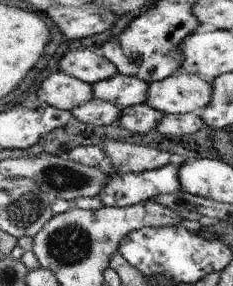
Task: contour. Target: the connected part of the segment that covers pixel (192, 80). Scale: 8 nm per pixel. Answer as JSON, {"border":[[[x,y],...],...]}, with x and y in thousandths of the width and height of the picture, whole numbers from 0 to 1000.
{"border":[[[798,248],[639,290],[618,360],[700,399],[854,395],[906,353],[906,294]]]}

